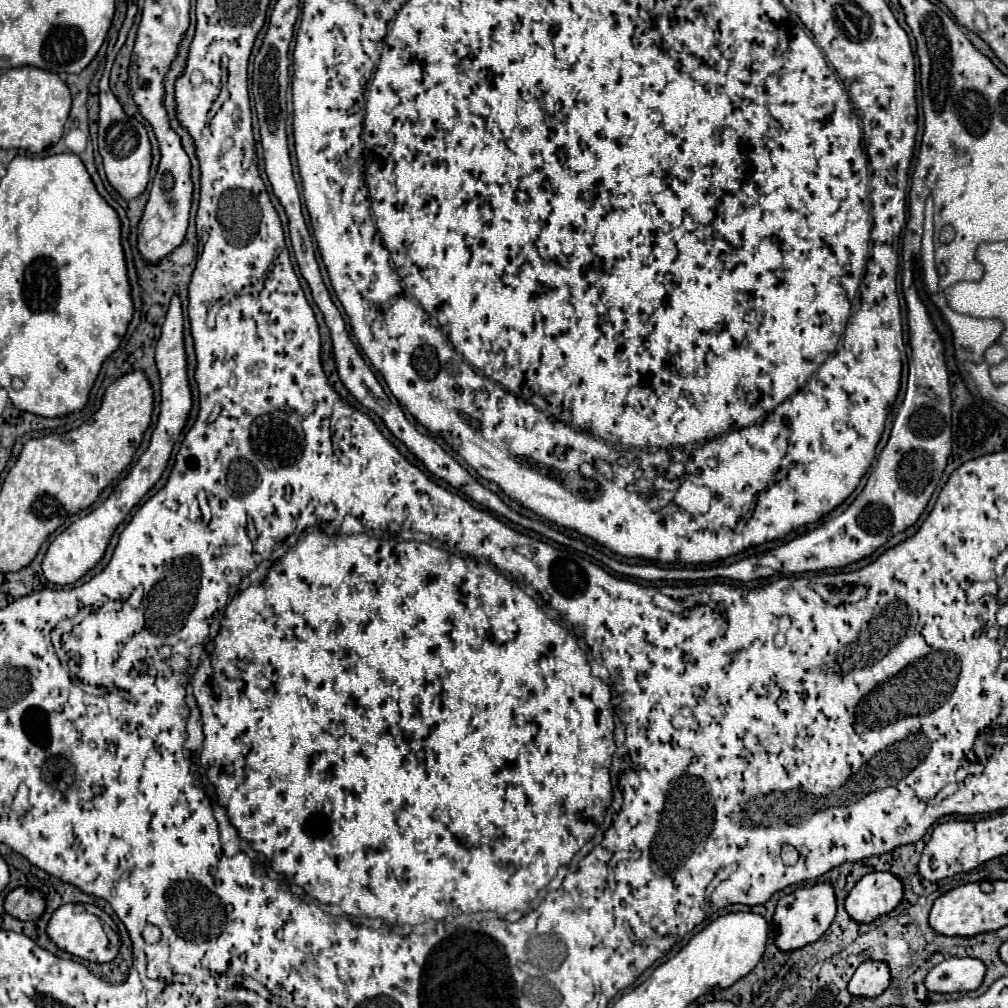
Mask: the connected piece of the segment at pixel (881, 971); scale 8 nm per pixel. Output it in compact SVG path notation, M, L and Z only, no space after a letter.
M863 962L857 972L853 974L849 982L849 994L851 996L863 996L863 998L877 998L887 990L891 982L889 968L883 962Z

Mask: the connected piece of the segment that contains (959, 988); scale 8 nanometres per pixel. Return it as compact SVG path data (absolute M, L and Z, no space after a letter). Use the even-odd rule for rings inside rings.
M949 958L929 970L925 988L939 994L971 992L977 990L985 976L985 966L975 958Z

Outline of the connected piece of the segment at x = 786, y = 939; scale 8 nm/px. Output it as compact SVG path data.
M813 884L807 888L797 888L795 892L783 896L777 902L775 914L773 914L773 926L775 926L775 946L781 952L793 952L807 944L817 942L825 930L831 926L835 918L835 894L829 884Z

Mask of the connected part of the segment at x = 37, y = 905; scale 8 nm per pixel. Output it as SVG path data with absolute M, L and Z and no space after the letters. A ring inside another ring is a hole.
M15 888L5 898L5 912L17 920L37 920L45 910L45 900L37 890Z

